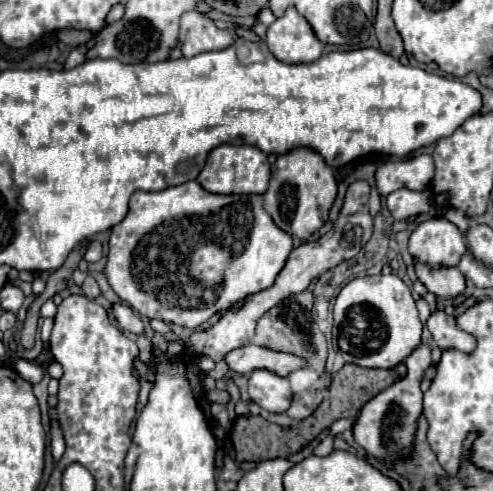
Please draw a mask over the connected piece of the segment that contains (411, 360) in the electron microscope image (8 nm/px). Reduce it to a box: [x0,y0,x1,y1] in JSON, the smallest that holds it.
[353,344,431,458]

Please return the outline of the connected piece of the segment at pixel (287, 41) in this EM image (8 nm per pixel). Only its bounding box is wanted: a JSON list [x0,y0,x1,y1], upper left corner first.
[265,8,323,64]

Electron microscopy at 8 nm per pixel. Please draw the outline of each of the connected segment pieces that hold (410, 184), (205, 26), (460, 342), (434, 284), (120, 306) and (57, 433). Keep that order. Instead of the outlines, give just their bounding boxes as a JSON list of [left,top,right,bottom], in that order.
[[375,154,433,196],[179,10,233,58],[427,310,475,352],[415,262,465,300],[111,300,143,334],[51,420,65,462]]

